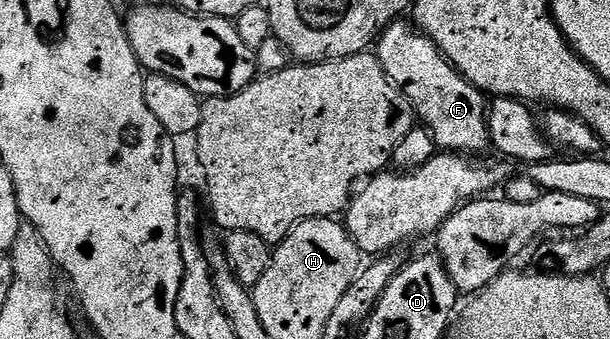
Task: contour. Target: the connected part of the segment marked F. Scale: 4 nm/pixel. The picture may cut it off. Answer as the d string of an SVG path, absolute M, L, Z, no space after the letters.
M407 20L392 22L377 39L377 57L388 80L409 100L416 119L431 131L440 151L483 156L492 149L487 127L488 99L456 72L433 40L418 33L410 21L403 21Z

